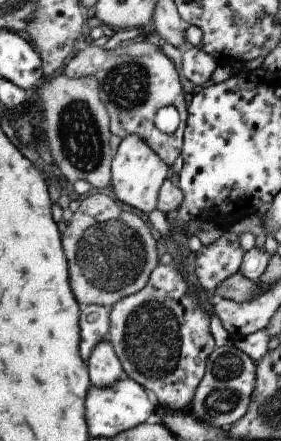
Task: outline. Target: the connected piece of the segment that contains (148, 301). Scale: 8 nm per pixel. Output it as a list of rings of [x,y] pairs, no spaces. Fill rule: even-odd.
[[[173,262],[169,265],[156,265],[148,284],[141,291],[120,299],[110,309],[108,341],[127,377],[152,393],[158,406],[183,412],[189,410],[196,389],[205,375],[208,359],[216,349],[210,330],[210,316],[202,309],[200,299],[188,289]]]

